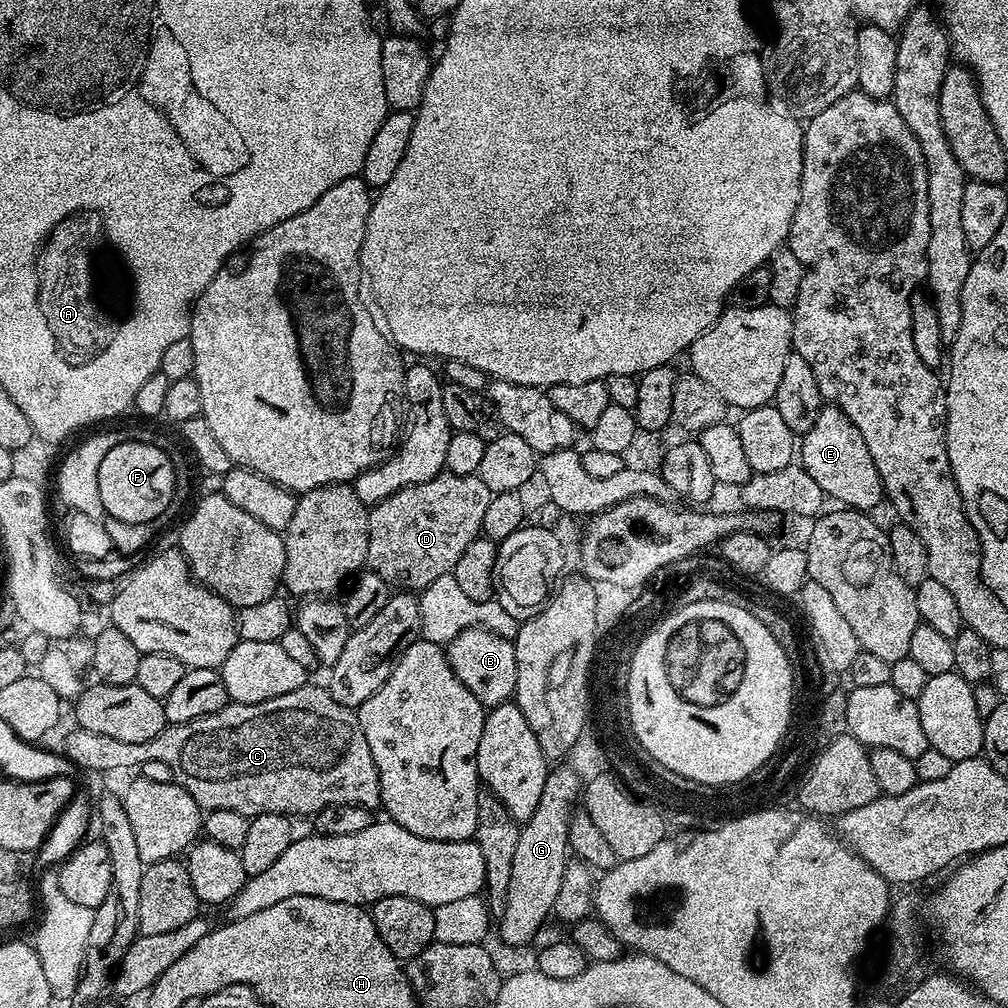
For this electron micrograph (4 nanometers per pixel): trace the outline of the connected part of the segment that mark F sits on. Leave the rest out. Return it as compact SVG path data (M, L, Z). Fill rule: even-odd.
M134 440L114 446L110 450L110 454L107 454L106 458L102 458L102 466L98 469L98 494L102 498L102 506L105 513L118 522L141 524L158 518L170 504L171 498L175 494L175 486L175 470L172 468L171 457L158 446Z

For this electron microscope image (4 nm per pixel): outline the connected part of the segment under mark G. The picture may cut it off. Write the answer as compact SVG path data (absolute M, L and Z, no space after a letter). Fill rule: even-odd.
M556 766L551 769L546 778L546 786L542 786L542 798L538 798L538 810L534 810L534 814L530 819L523 821L520 833L518 834L518 844L515 847L513 865L510 866L510 882L509 888L505 890L502 903L504 903L504 913L500 916L500 936L509 944L510 947L516 948L519 944L528 944L540 932L540 927L552 916L552 907L558 898L558 886L562 886L562 874L568 869L570 863L570 849L568 847L568 819L572 817L574 809L577 807L578 801L582 796L582 779L572 768L560 768L564 766Z

